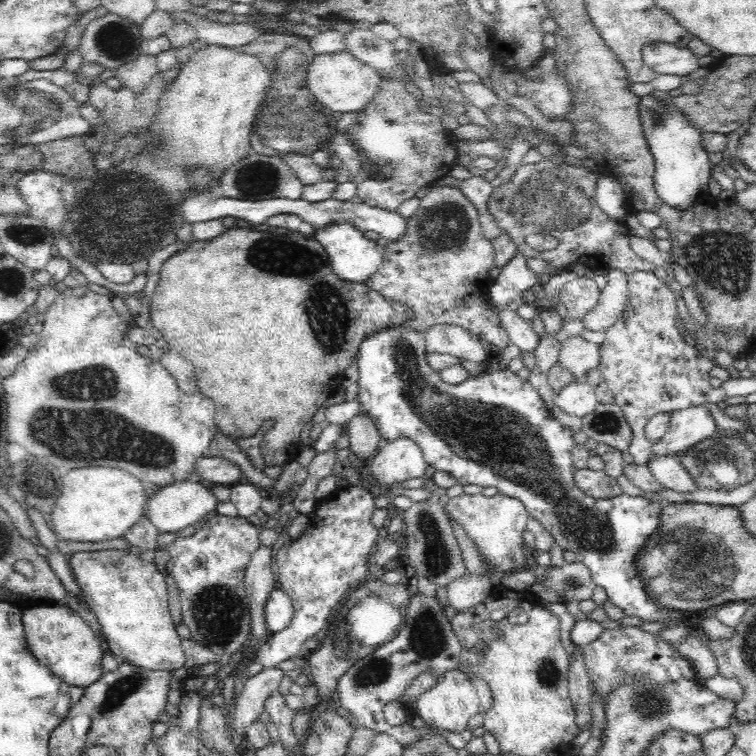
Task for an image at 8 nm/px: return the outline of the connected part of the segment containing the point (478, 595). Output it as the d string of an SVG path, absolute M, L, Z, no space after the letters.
M466 571L447 586L447 600L454 612L468 612L469 608L482 602L493 589L488 575L476 575Z

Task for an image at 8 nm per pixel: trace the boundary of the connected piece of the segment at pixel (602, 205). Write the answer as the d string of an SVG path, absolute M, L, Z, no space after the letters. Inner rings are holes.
M598 171L595 197L599 208L614 220L624 220L629 209L620 183Z

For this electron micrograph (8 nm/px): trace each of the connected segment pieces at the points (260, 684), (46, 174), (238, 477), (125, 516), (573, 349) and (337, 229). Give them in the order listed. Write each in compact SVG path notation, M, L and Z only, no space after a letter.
M268 667L247 680L235 704L234 718L236 731L244 740L246 740L248 728L258 721L265 711L266 700L279 690L285 673L278 667Z
M36 168L24 172L16 186L29 206L29 215L41 219L55 238L61 234L65 221L66 204L60 190L67 178L62 173Z
M203 456L196 462L196 475L203 483L209 481L216 485L236 486L249 483L242 469L224 458Z
M76 468L61 478L61 484L50 513L59 540L100 542L122 537L142 518L147 503L146 484L120 468Z
M570 338L561 343L558 363L574 375L574 381L584 381L590 369L596 369L600 361L600 346L582 338Z
M332 224L328 228L315 230L314 238L326 248L329 262L339 280L346 283L366 284L366 280L374 275L382 265L383 251L376 241L368 240L362 232L353 228L352 224Z

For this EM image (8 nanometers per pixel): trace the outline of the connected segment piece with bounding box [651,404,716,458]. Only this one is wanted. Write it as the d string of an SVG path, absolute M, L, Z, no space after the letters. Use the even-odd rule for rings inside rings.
M703 404L674 411L666 434L652 443L652 455L678 458L696 443L714 435L715 430L715 419Z

